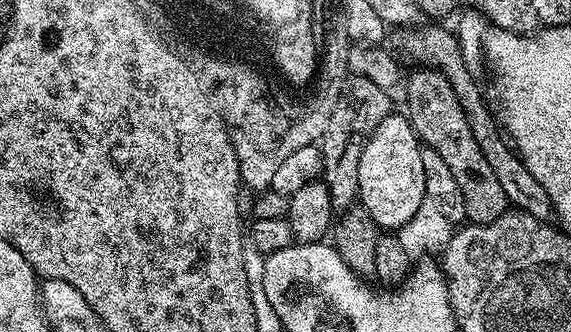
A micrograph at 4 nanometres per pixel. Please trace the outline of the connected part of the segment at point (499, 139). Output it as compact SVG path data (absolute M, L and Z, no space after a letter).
M429 27L425 31L425 35L407 36L405 51L414 59L414 64L433 67L436 71L442 71L449 78L467 113L469 124L475 133L475 141L479 141L479 149L483 149L483 157L487 157L487 165L491 165L491 170L495 172L495 178L499 180L503 193L507 193L510 204L516 210L527 212L531 217L542 221L548 220L553 215L551 197L547 197L547 189L543 189L543 185L539 185L539 181L535 181L535 177L531 177L531 169L527 169L527 165L521 160L520 155L507 142L506 136L499 130L494 116L493 119L489 116L489 111L485 108L485 101L481 97L481 89L473 80L474 72L465 66L456 34L452 30L444 31L441 27Z

